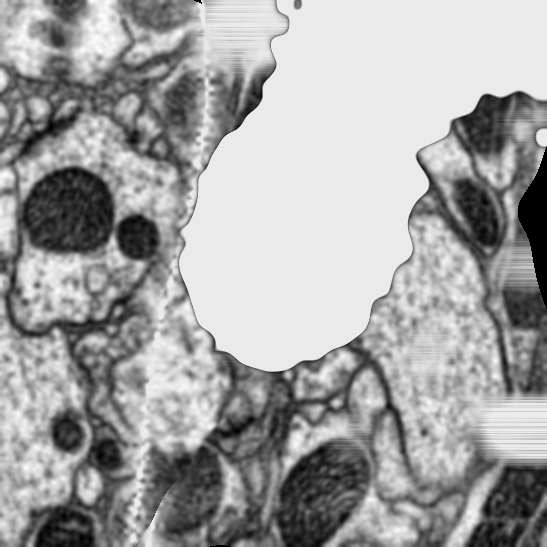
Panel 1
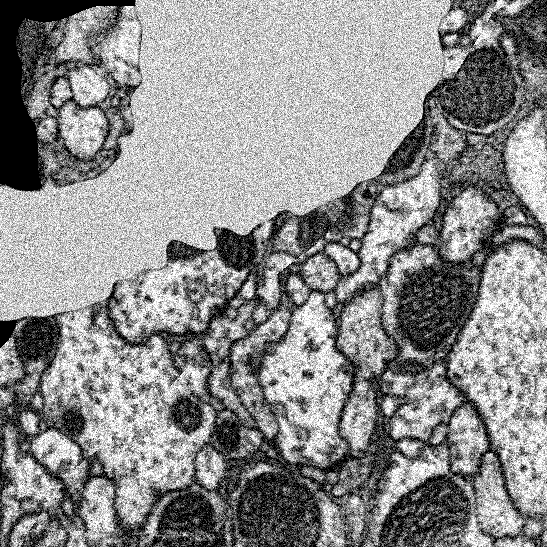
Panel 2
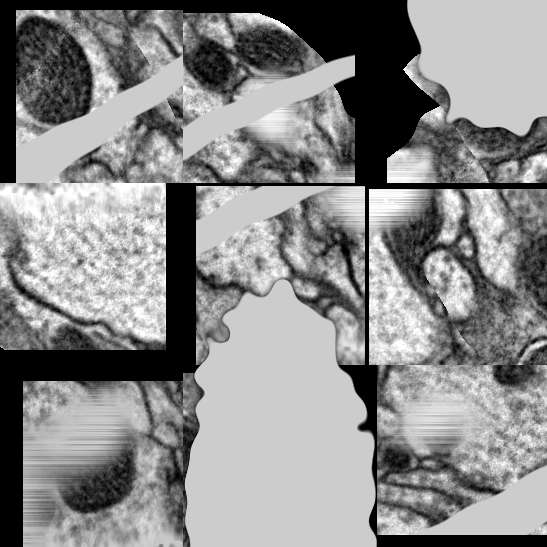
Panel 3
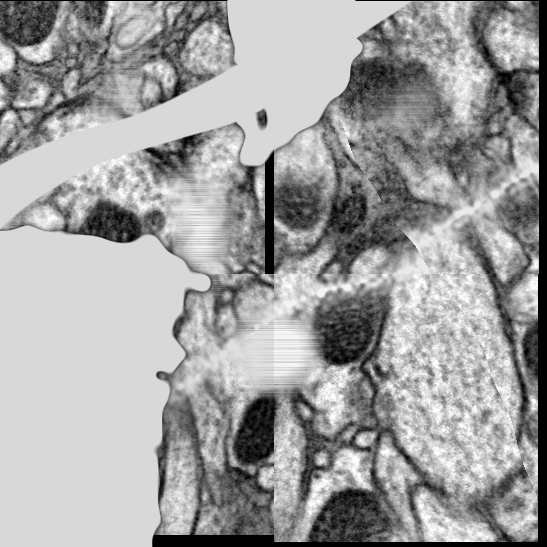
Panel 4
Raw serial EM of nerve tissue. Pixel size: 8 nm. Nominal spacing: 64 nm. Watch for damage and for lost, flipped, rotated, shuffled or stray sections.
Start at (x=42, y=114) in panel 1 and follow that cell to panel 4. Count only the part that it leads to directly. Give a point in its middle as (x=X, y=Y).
(x=28, y=94)

